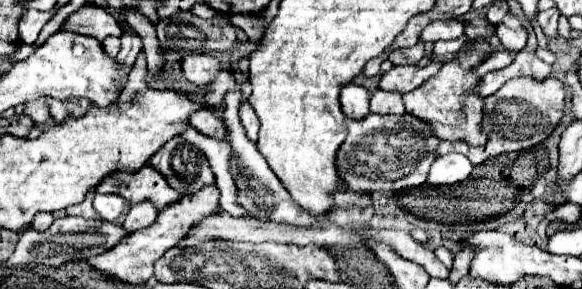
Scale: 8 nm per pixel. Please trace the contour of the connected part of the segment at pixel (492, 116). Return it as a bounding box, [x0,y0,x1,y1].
[437,78,565,166]

